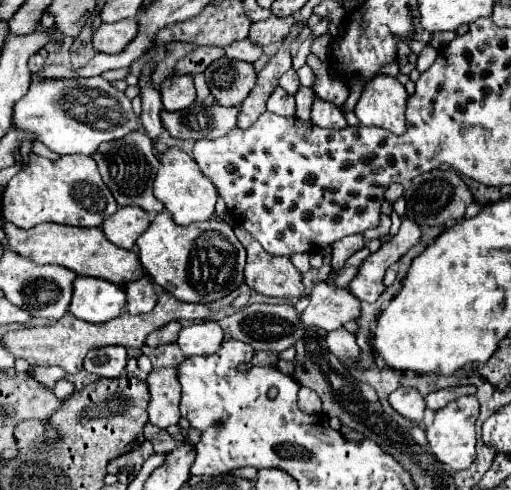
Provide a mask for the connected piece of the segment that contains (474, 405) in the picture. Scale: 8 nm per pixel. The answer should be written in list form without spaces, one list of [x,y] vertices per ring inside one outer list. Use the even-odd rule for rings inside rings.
[[[464,396],[440,408],[434,416],[434,422],[426,428],[426,438],[432,454],[444,463],[448,460],[449,470],[457,472],[468,468],[476,458],[476,418],[478,418],[478,400],[476,396]]]

